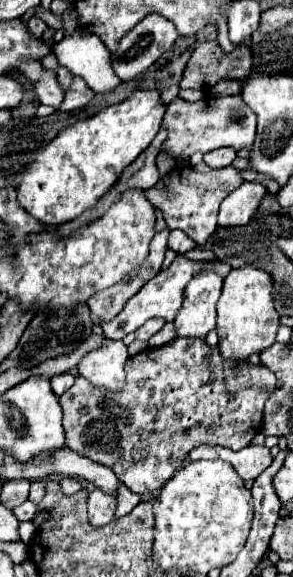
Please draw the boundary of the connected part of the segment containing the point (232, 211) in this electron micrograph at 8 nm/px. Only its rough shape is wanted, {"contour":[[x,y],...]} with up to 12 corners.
{"contour":[[242,183],[220,205],[218,227],[246,225],[266,189]]}

